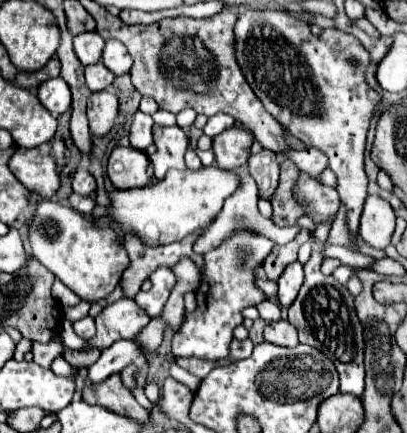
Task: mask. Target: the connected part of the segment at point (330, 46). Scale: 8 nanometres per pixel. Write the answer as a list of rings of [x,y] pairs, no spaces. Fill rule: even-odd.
[[[337,28],[324,29],[320,37],[315,37],[303,29],[301,37],[285,37],[281,31],[277,39],[237,39],[235,33],[235,59],[255,91],[265,109],[289,129],[293,137],[303,141],[307,147],[319,147],[329,157],[329,167],[337,175],[337,191],[347,207],[347,225],[351,233],[359,231],[359,217],[367,197],[367,175],[363,167],[365,135],[369,121],[379,105],[379,95],[371,91],[365,83],[365,69],[369,63],[369,53],[353,37]]]

